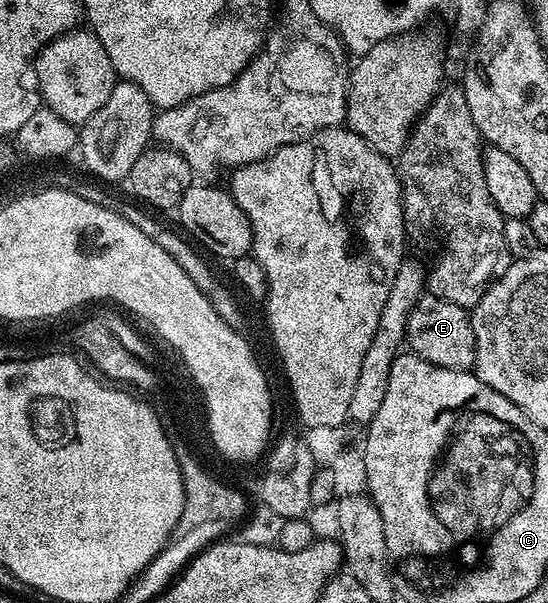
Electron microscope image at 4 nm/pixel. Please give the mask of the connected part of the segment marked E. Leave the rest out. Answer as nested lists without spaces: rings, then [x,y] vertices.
[[[423,294],[408,314],[405,343],[409,351],[420,359],[441,368],[465,372],[474,366],[474,331],[470,325],[470,312],[452,302]]]

